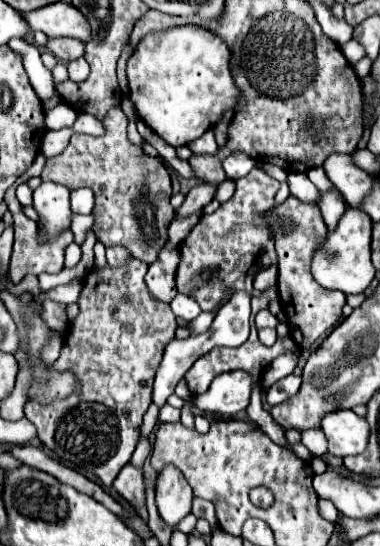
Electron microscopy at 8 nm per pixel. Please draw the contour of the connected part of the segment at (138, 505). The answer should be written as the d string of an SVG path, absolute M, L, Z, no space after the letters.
M128 463L120 471L120 475L116 477L116 483L112 487L132 505L132 509L138 513L138 517L148 519L146 505L144 505L144 475L142 475L142 469L136 469Z

